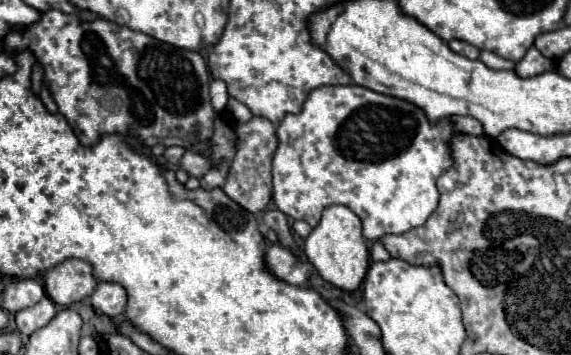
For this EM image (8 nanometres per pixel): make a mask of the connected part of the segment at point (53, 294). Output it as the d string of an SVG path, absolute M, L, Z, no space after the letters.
M68 258L46 272L44 288L56 304L70 306L92 294L96 278L92 276L92 266L88 262Z

